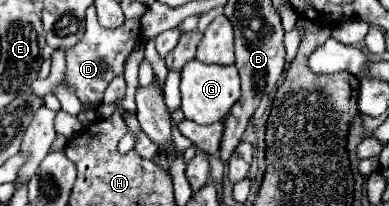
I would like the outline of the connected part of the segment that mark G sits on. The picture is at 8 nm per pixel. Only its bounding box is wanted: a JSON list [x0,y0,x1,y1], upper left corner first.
[180,59,240,125]

